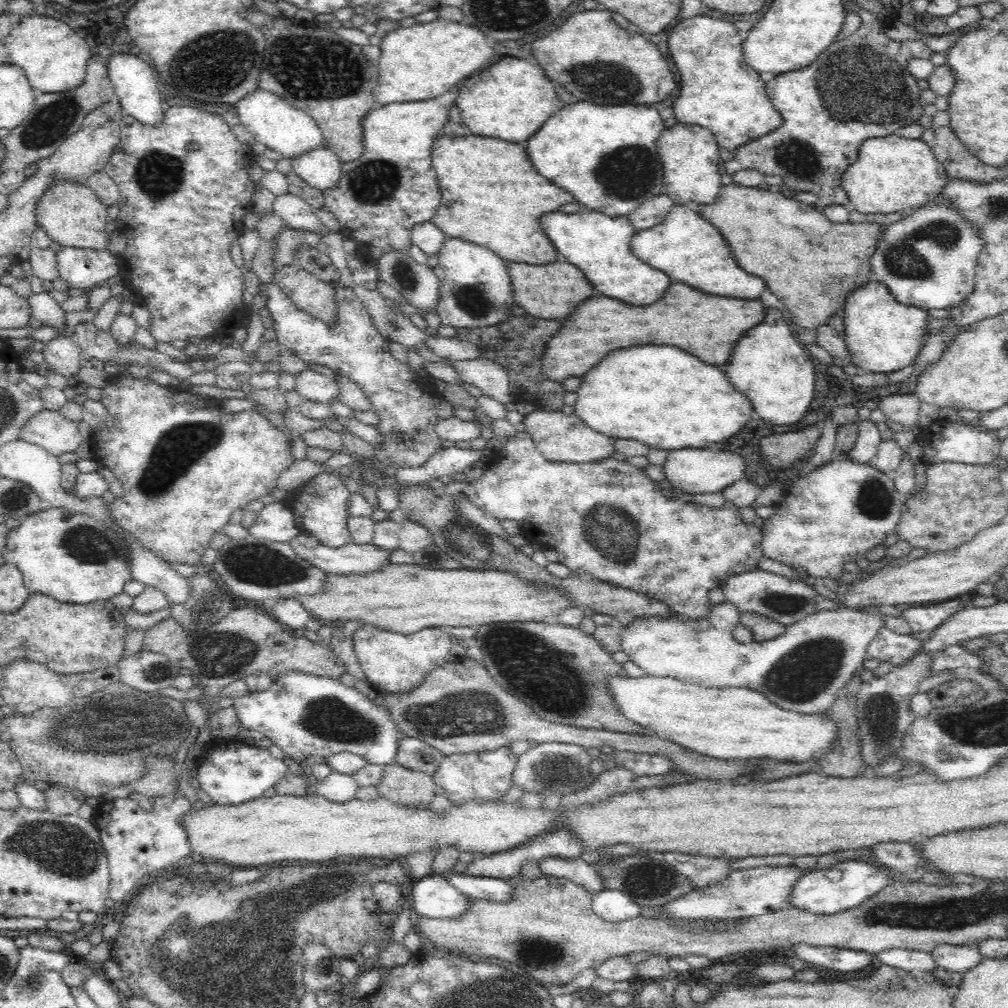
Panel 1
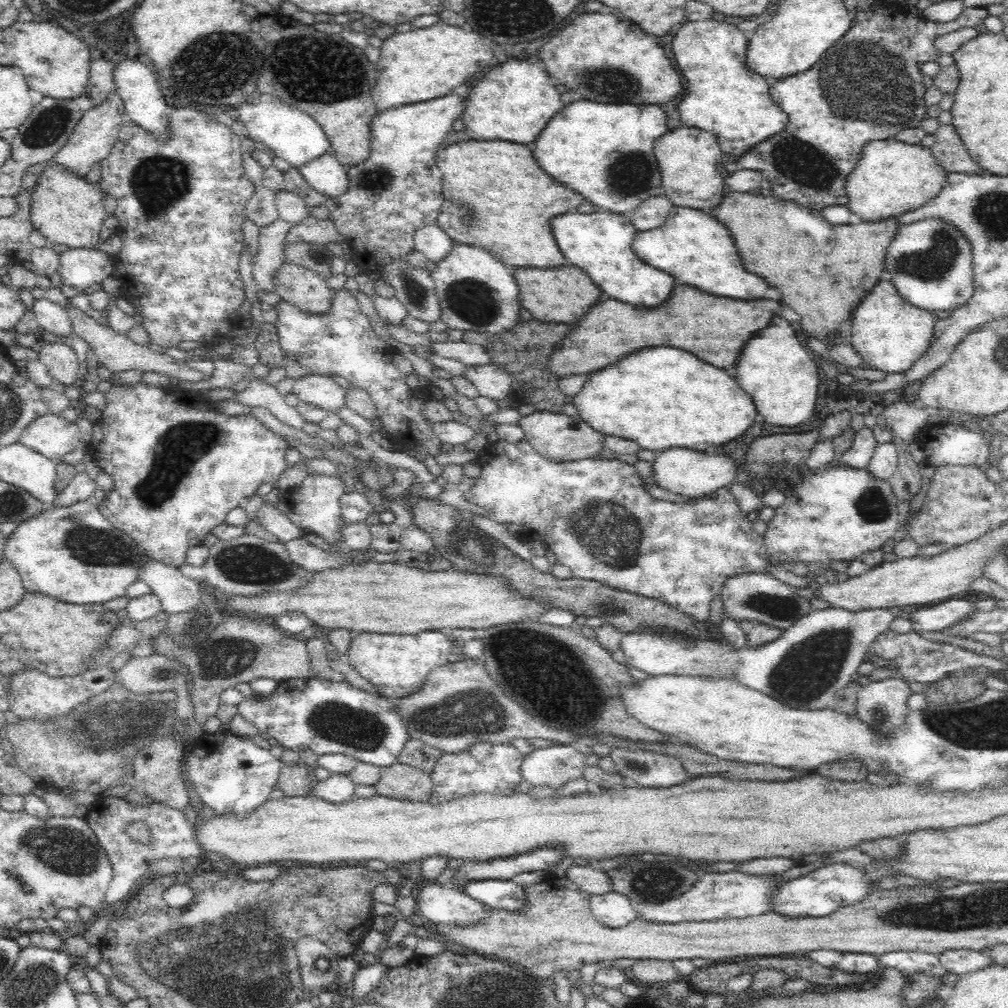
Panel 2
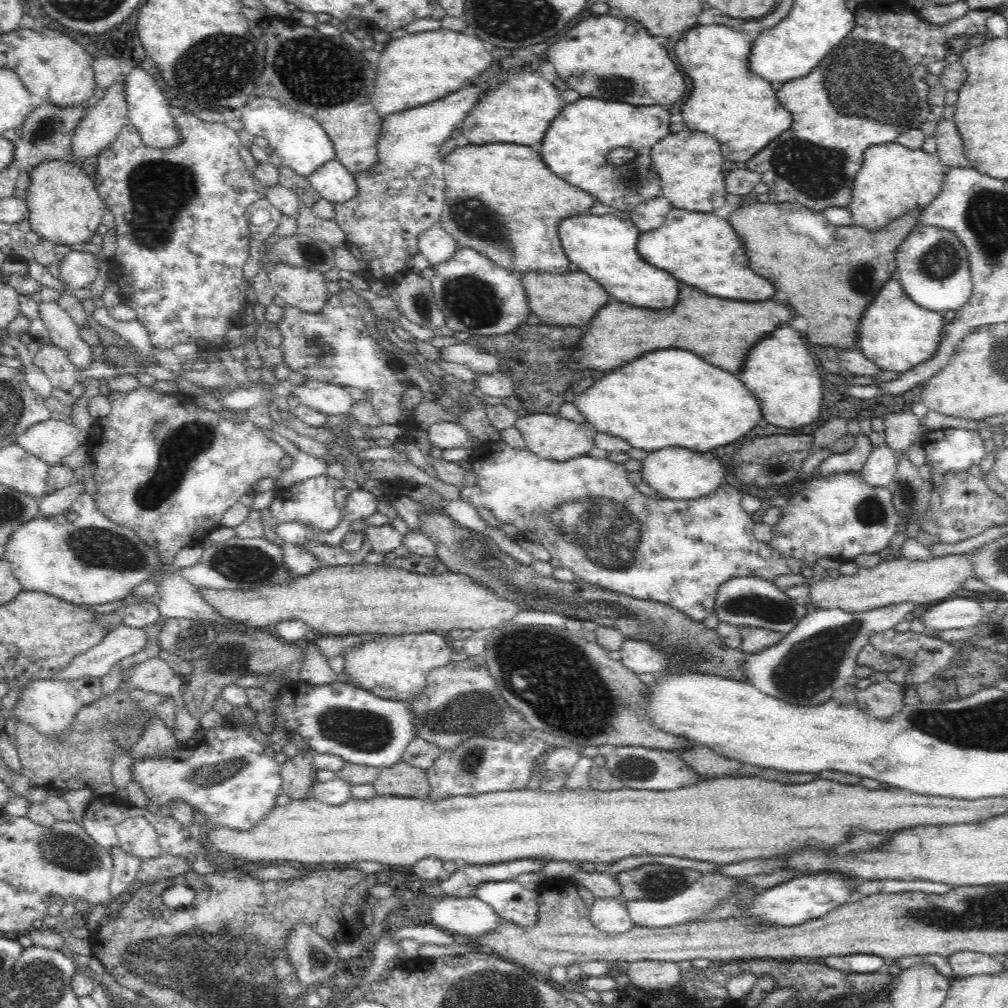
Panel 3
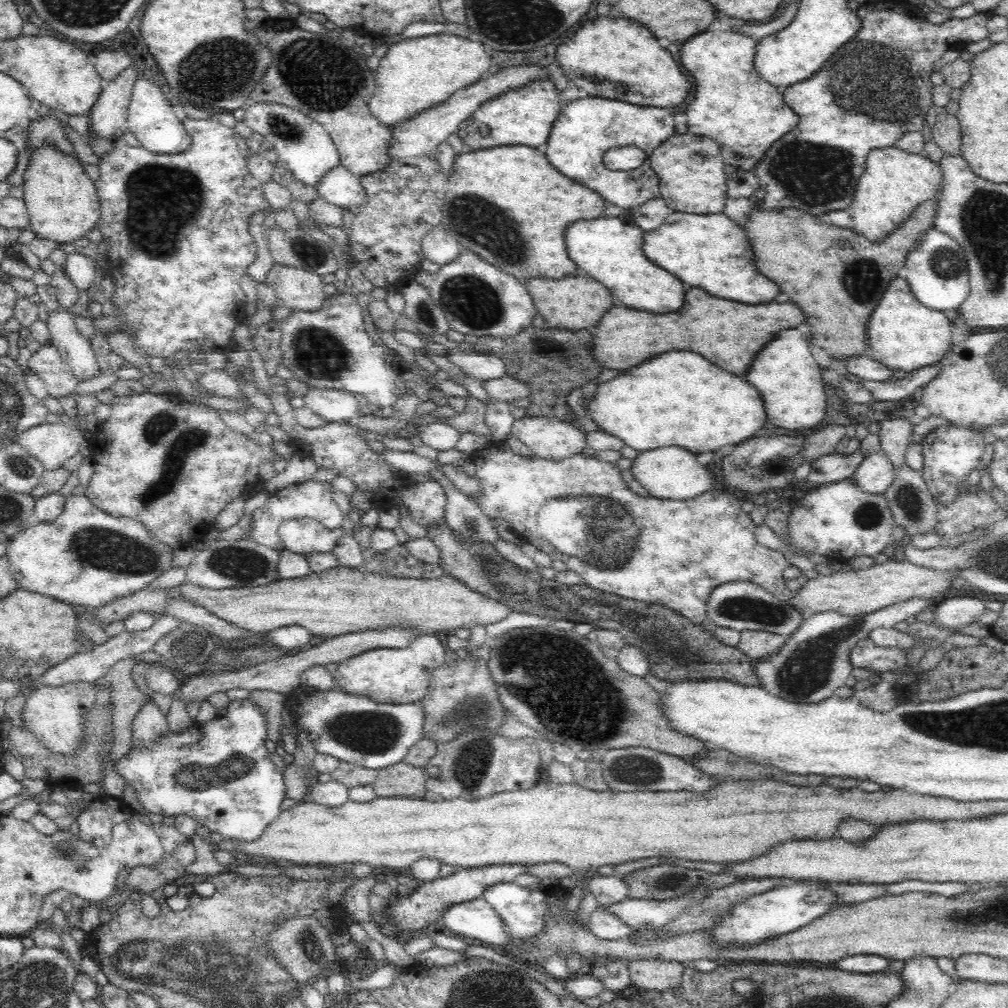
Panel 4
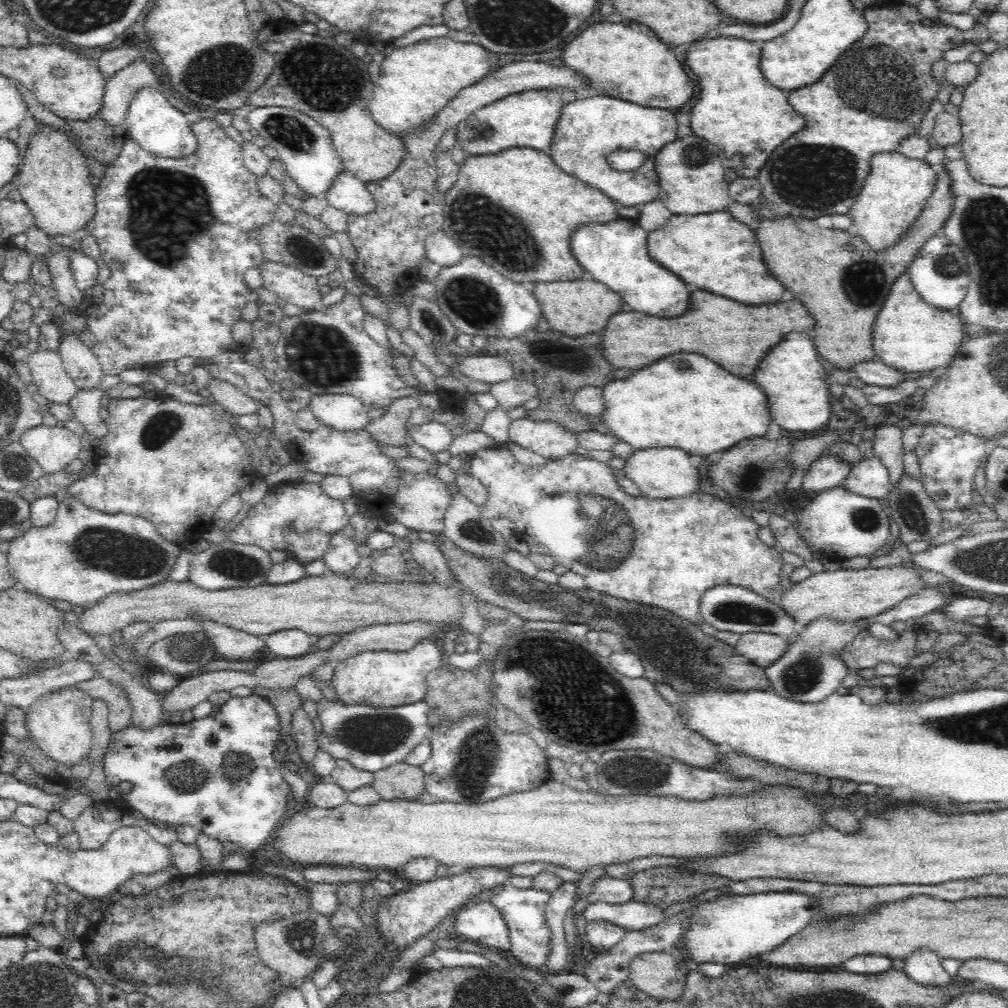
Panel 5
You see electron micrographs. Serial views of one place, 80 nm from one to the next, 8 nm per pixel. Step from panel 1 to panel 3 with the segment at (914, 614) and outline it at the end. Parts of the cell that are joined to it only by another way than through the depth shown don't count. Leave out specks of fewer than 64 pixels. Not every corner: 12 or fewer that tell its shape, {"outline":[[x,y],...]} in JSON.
{"outline":[[967,597],[932,604],[918,620],[932,631],[970,628],[982,621]]}

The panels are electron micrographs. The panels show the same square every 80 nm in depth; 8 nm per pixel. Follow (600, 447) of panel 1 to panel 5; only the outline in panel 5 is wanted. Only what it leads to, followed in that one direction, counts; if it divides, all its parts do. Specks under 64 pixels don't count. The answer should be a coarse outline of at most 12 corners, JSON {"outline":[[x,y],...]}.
{"outline":[[526,416],[510,423],[509,440],[547,460],[579,447],[559,422]]}

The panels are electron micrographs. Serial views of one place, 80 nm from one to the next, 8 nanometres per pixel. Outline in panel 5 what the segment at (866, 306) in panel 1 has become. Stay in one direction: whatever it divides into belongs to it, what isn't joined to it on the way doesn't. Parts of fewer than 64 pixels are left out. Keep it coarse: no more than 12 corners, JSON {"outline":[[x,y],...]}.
{"outline":[[898,276],[872,333],[876,359],[903,372],[947,366],[957,311]]}

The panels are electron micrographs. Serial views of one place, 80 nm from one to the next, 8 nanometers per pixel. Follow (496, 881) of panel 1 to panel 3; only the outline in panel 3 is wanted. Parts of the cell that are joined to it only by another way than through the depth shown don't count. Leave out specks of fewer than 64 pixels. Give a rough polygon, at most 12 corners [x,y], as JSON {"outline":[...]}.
{"outline":[[515,880],[480,884],[474,897],[518,926],[538,916],[536,893]]}

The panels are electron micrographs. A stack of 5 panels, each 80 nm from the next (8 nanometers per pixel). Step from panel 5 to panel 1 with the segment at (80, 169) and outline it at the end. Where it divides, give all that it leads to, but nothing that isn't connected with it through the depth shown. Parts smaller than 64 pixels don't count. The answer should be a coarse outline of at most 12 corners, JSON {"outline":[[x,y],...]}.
{"outline":[[58,180],[36,221],[60,247],[102,252],[107,206],[88,184]]}

